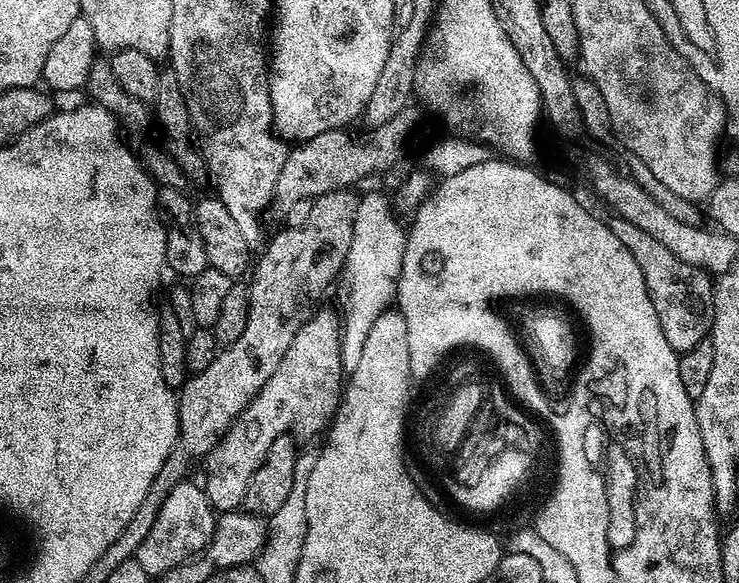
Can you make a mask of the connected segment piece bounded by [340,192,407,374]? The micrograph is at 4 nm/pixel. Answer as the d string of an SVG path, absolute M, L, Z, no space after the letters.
M368 192L358 198L354 226L351 230L350 250L345 260L344 275L348 294L342 311L340 361L345 373L351 374L362 358L362 346L381 313L395 301L397 282L400 280L402 258L407 235L396 222L387 198L380 192Z

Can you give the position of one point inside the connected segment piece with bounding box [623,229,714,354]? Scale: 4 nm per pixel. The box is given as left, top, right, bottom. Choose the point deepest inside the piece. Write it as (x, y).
(682, 295)

